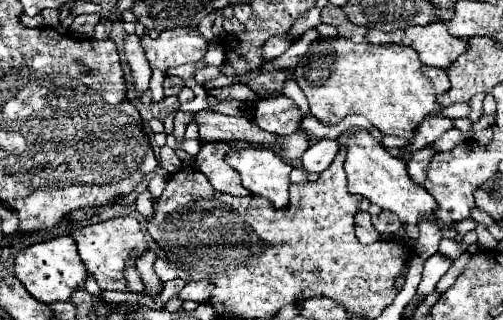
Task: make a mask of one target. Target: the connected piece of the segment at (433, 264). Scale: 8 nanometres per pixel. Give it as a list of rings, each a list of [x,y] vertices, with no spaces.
[[[434,254],[430,256],[426,262],[424,262],[424,272],[422,272],[422,282],[418,286],[416,296],[414,298],[422,298],[422,296],[428,296],[438,280],[446,274],[446,270],[452,266],[452,262],[448,258],[444,258],[442,254]]]

